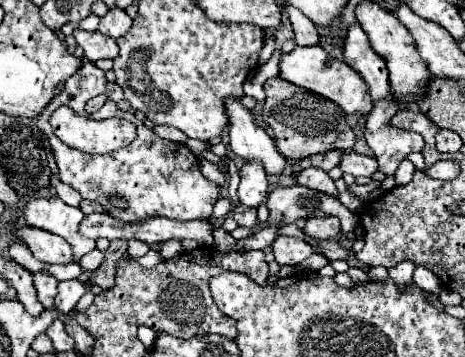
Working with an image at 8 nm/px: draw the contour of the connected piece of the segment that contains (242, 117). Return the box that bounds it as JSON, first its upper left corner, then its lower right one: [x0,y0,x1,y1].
[227,99,287,177]

